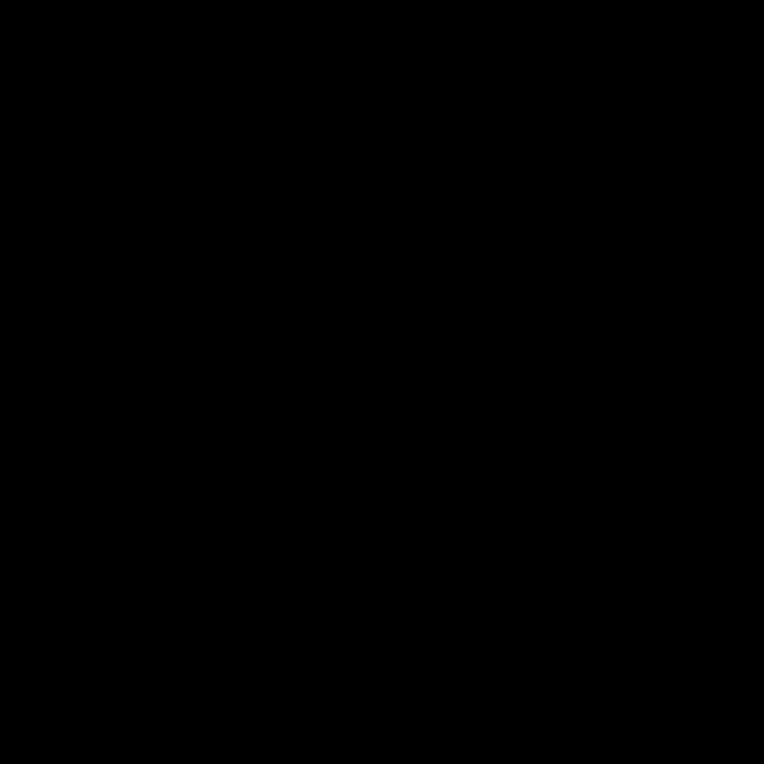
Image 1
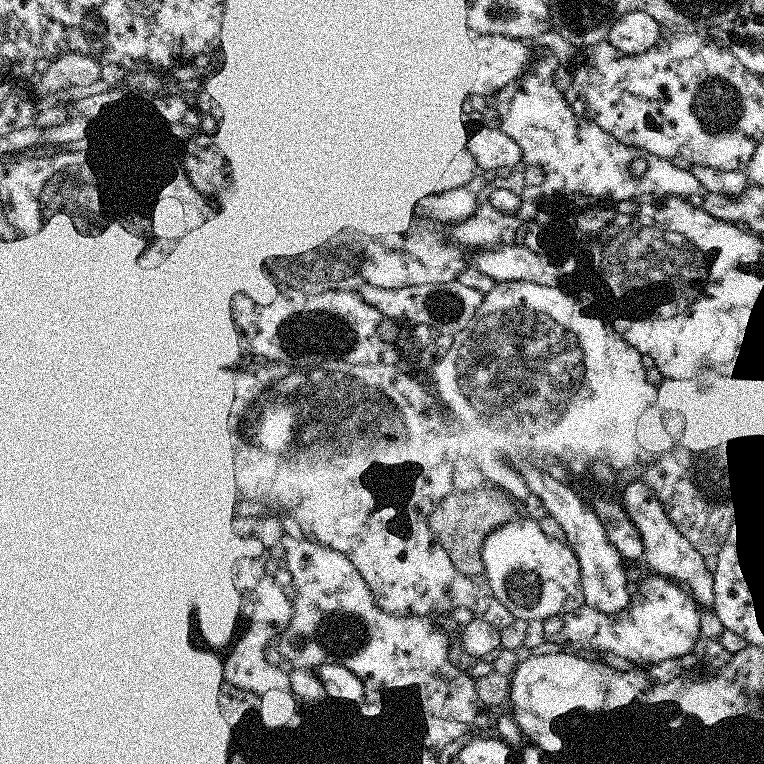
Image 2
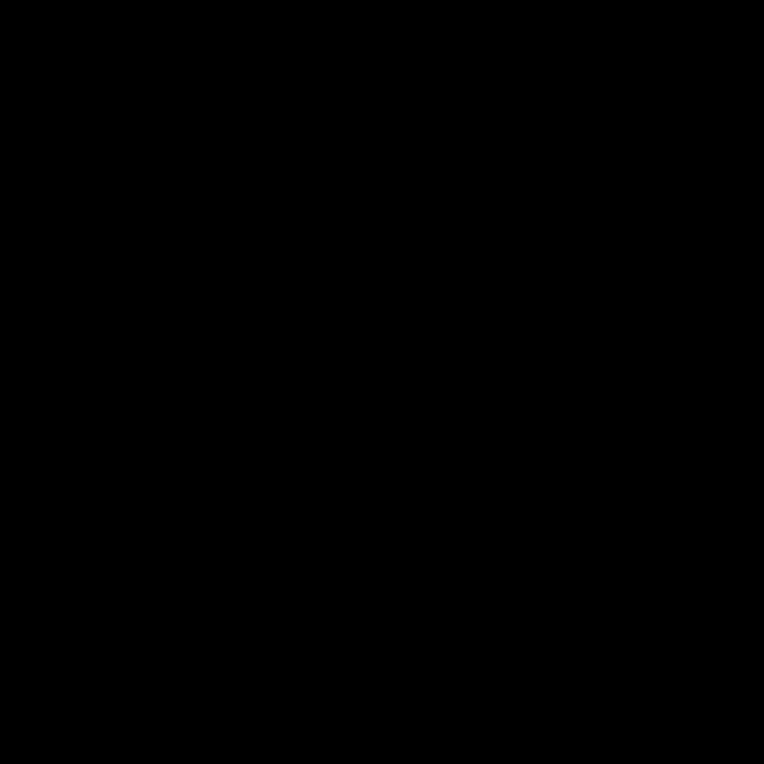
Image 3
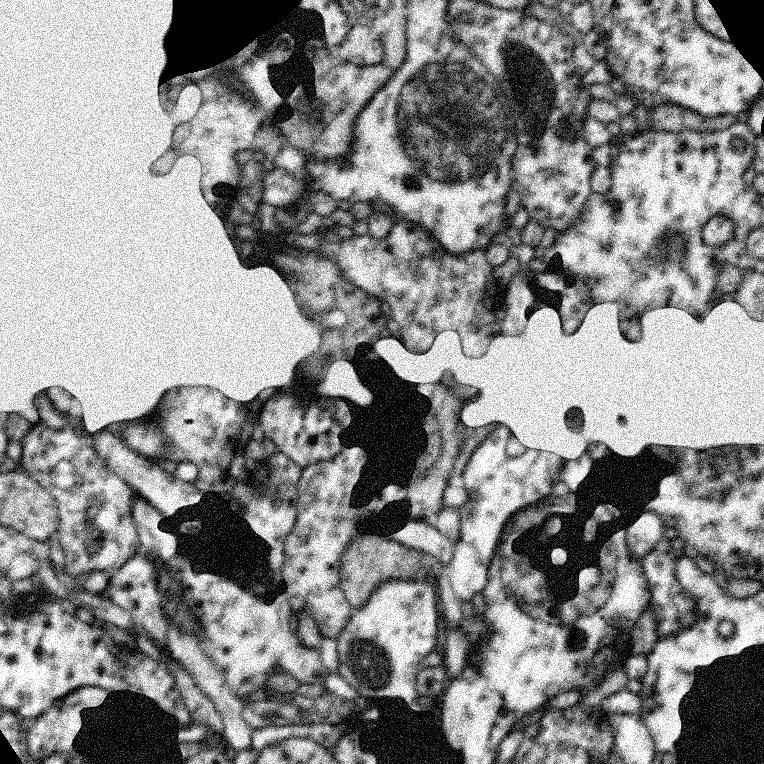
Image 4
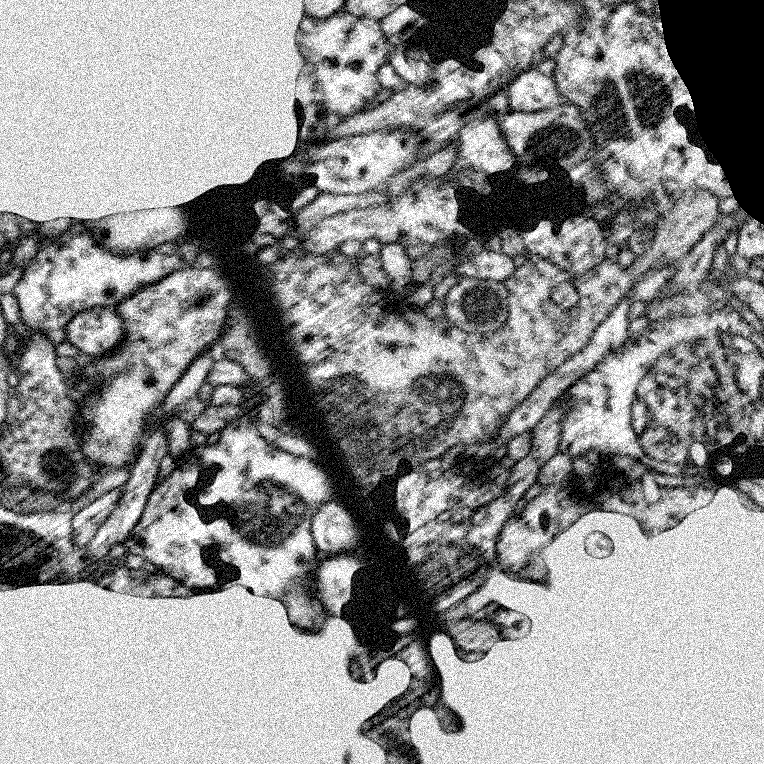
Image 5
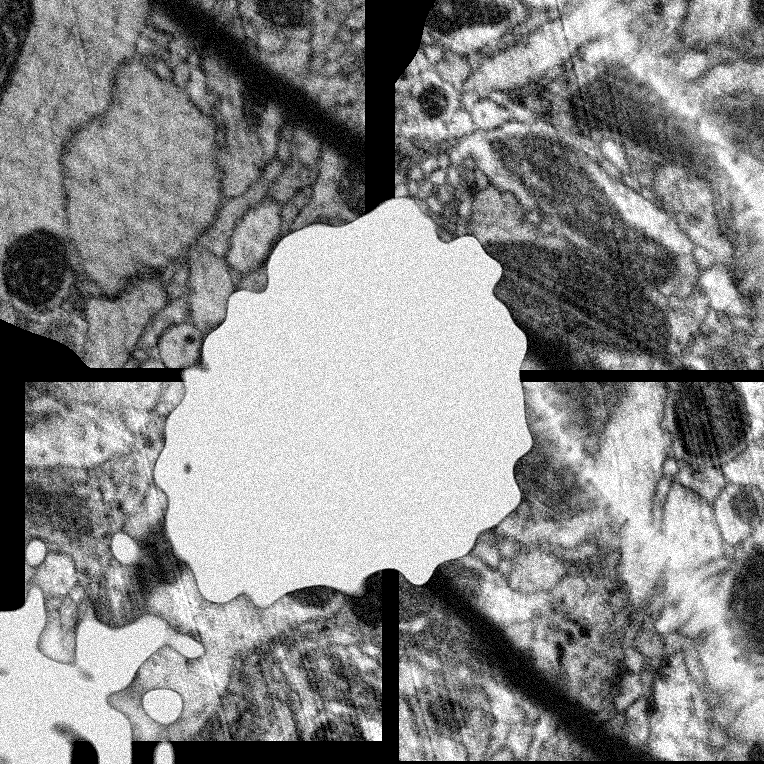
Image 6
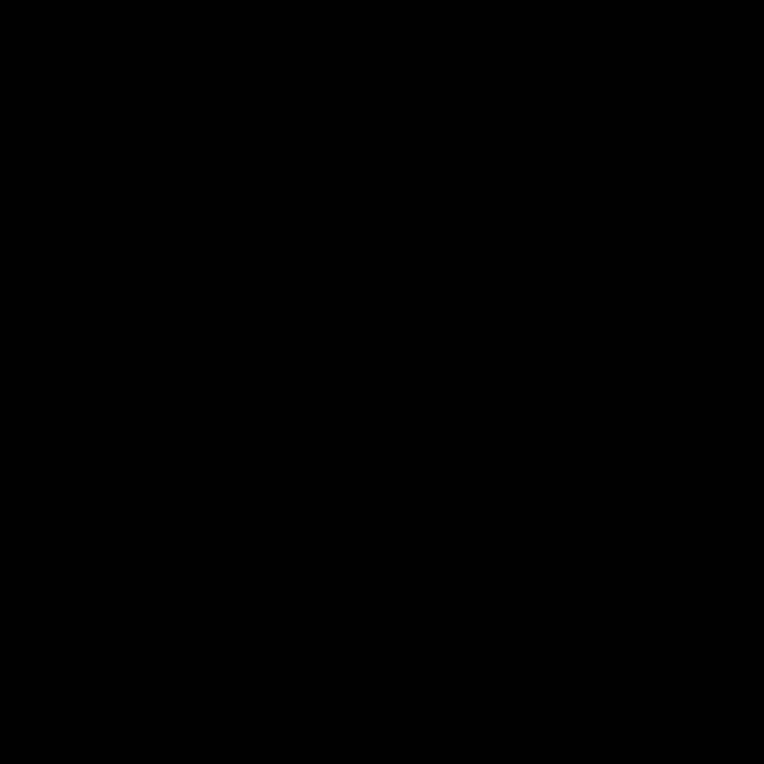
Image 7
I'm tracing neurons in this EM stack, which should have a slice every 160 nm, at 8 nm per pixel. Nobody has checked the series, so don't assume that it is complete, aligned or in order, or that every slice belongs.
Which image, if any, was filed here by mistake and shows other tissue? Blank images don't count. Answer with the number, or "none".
6

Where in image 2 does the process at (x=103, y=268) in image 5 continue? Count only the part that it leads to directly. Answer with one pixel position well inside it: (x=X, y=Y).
(x=662, y=624)

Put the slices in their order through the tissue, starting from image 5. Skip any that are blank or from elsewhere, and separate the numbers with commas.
5, 2, 4

